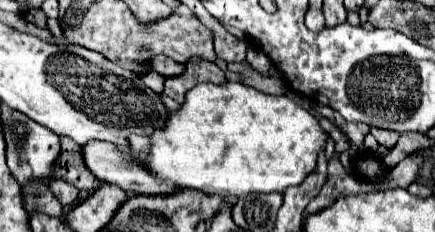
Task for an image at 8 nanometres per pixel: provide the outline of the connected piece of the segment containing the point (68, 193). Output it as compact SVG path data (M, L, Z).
M51 180L49 188L51 188L51 192L55 194L55 198L61 204L73 204L75 198L77 198L77 194L79 194L79 190L75 190L73 184L69 184L65 180Z

